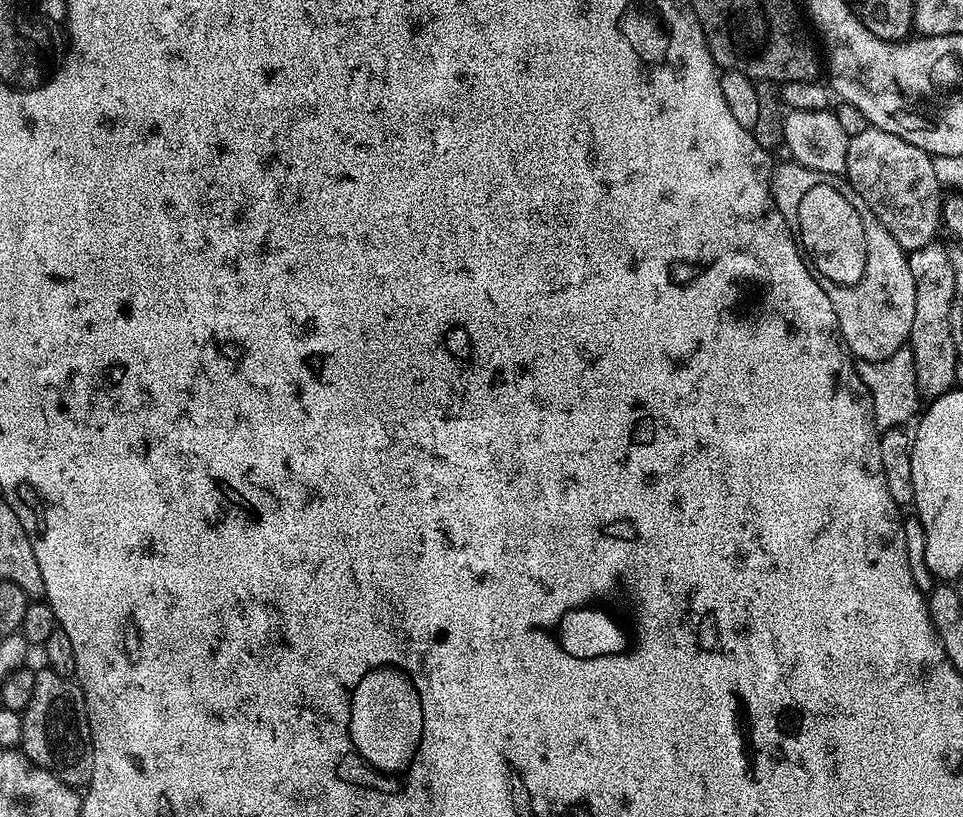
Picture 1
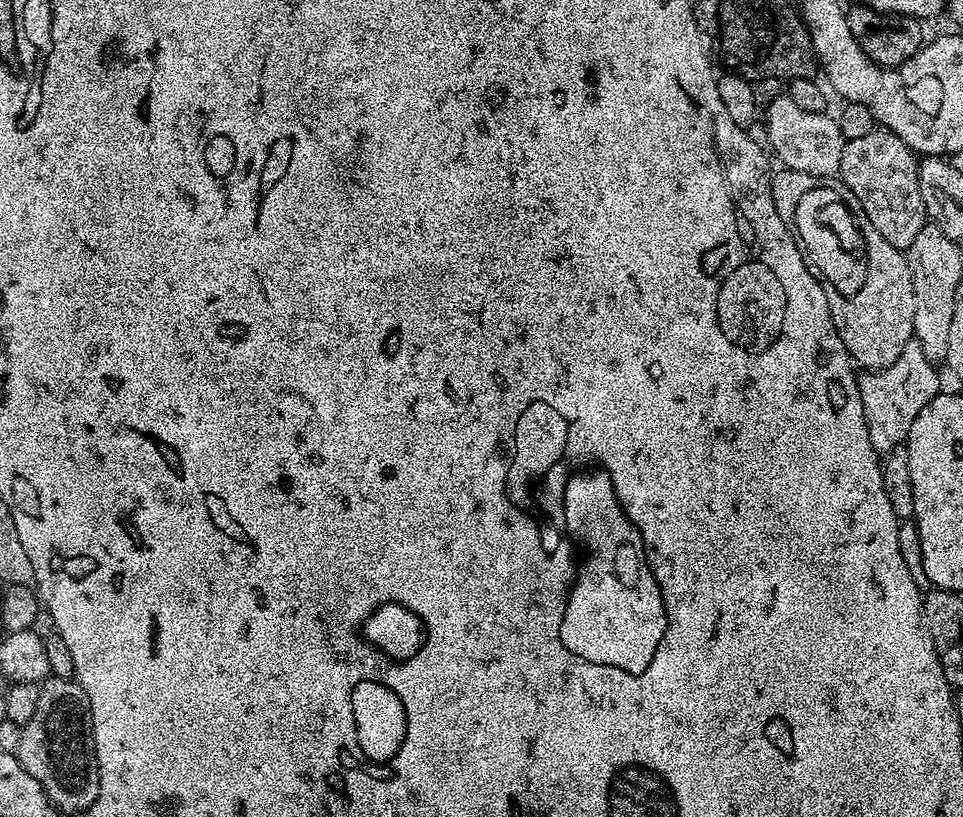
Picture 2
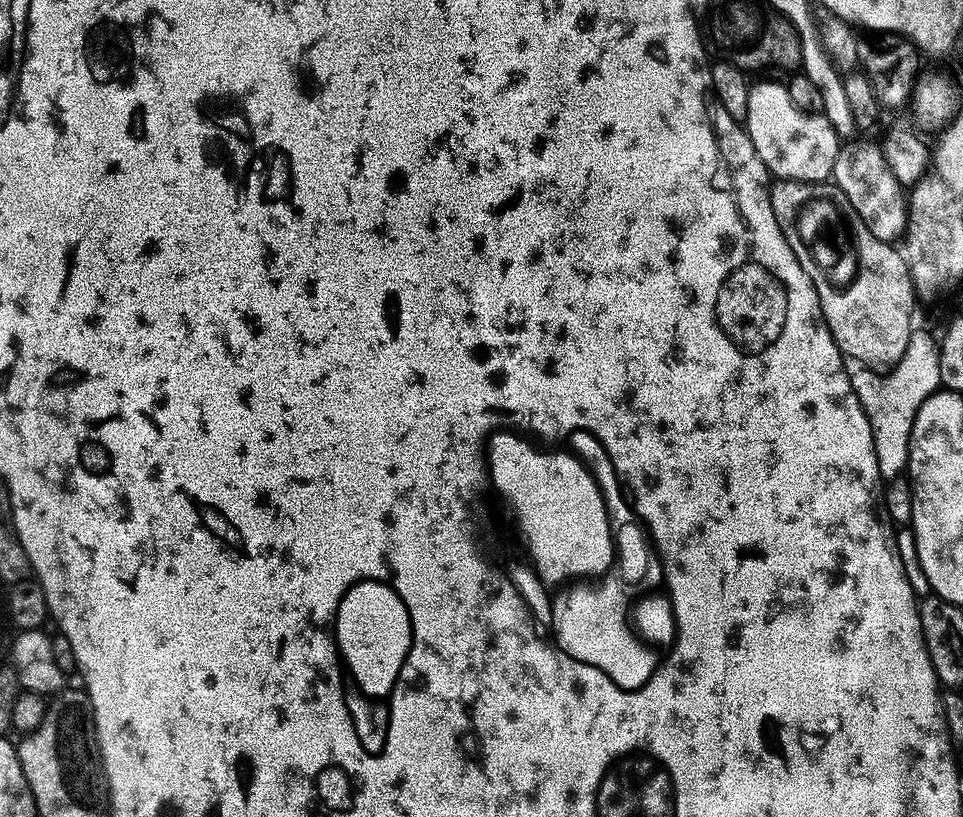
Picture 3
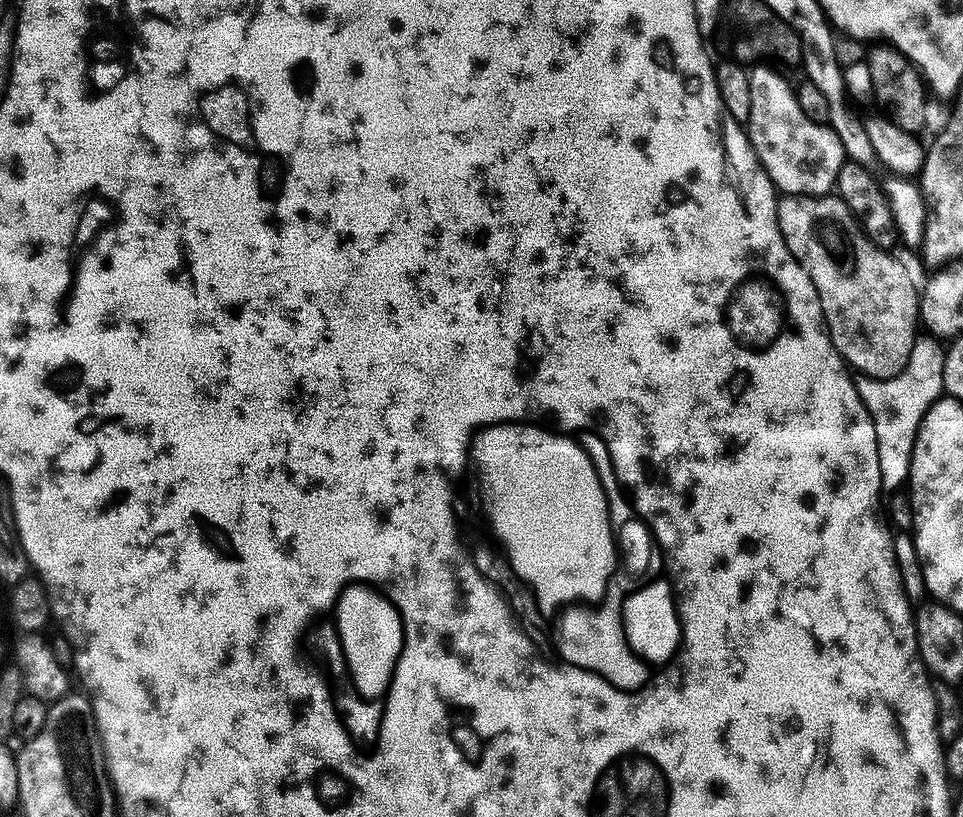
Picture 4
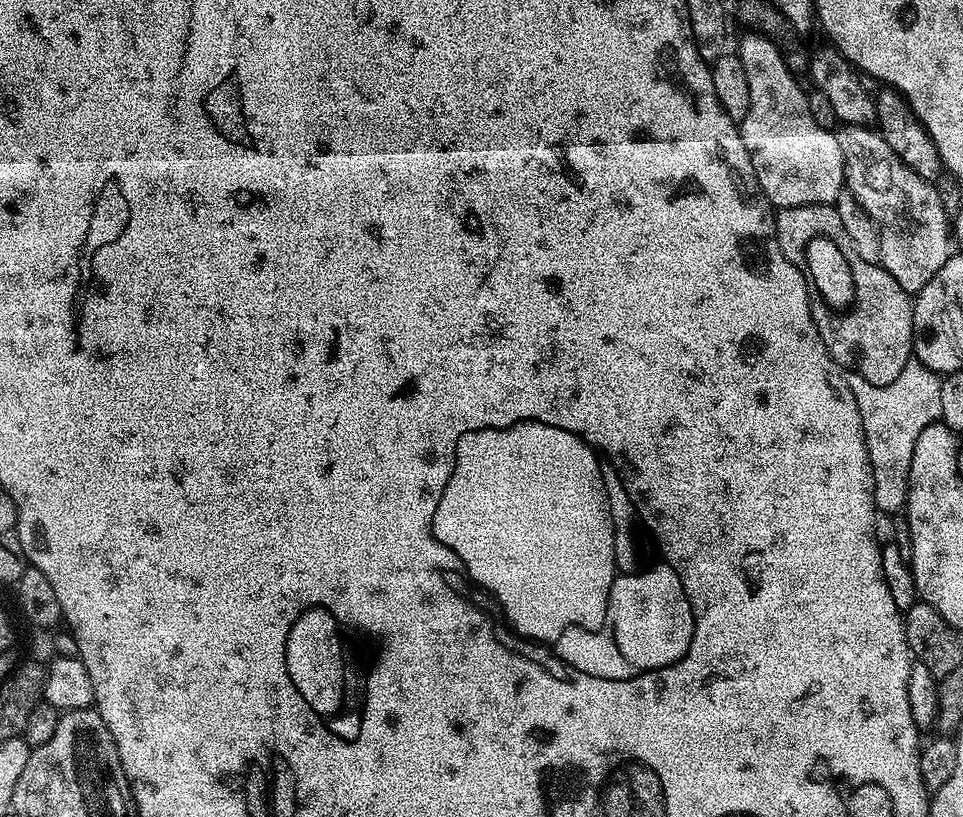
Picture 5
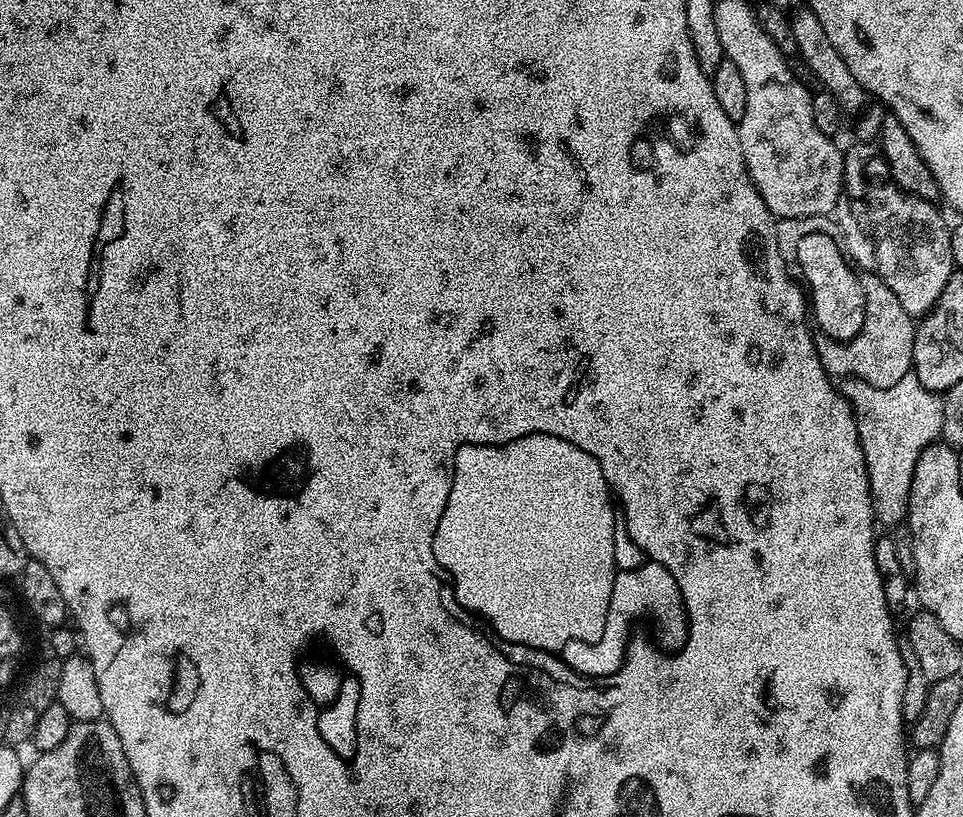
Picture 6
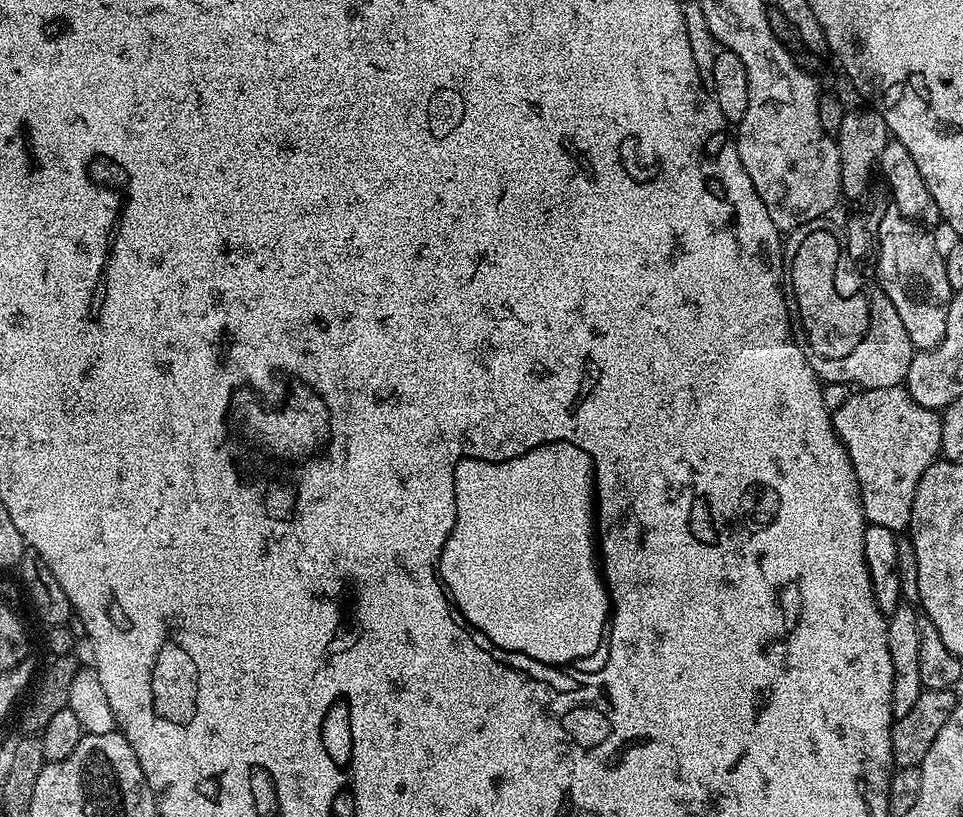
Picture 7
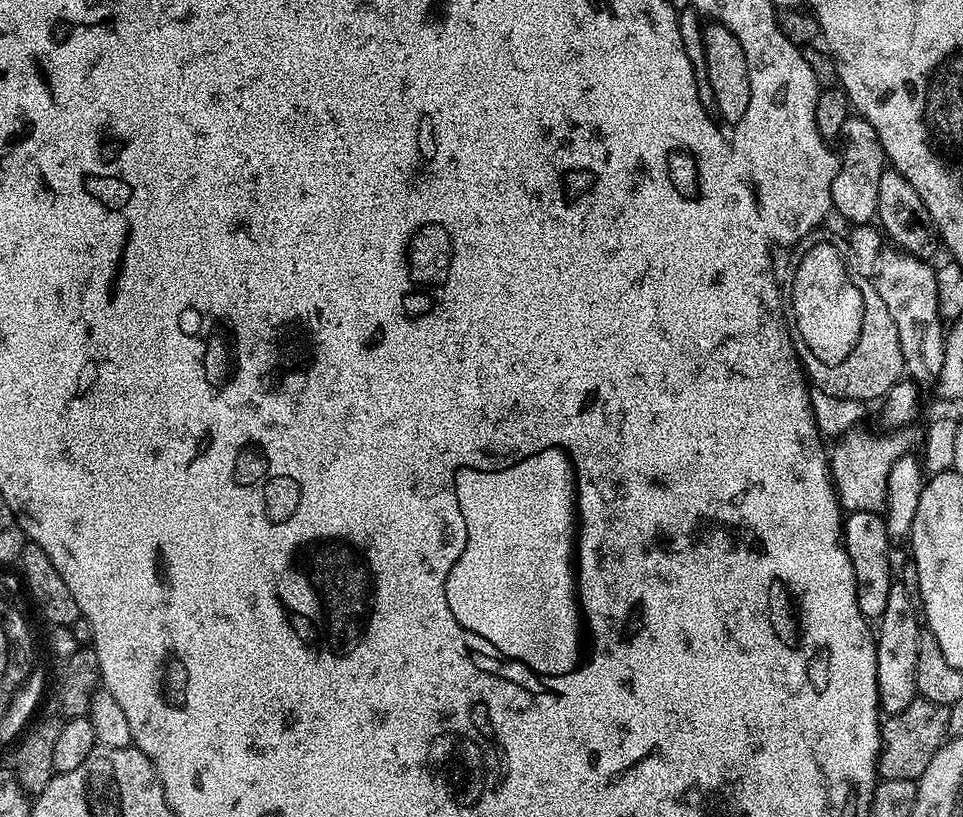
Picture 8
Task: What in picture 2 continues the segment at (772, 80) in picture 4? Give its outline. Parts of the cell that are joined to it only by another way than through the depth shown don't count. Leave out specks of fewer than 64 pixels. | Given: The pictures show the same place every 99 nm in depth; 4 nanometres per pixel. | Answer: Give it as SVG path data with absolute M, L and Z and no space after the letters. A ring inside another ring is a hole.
M786 94L774 97L768 104L768 117L764 120L768 127L767 147L770 152L772 147L771 155L776 155L783 167L798 170L802 174L836 176L846 141L840 132L839 123L830 117L828 112L801 110L795 102L790 102Z

